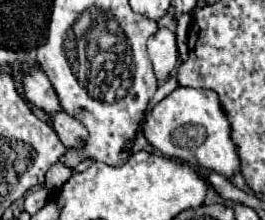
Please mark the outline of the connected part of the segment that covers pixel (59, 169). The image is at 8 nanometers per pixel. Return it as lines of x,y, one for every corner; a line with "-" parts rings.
56,163
46,173
44,186
46,186
50,192
56,192
70,176
72,176
72,168
66,167
61,163

